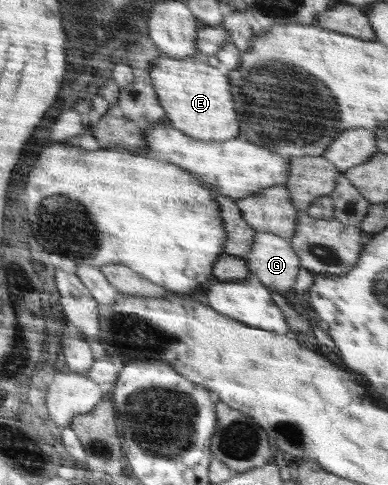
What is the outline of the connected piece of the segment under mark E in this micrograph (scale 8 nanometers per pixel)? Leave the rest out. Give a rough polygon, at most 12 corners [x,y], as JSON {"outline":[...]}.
{"outline":[[162,55],[148,74],[171,126],[239,136],[224,69]]}

